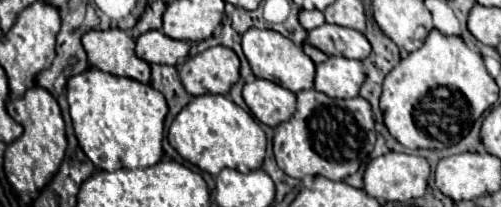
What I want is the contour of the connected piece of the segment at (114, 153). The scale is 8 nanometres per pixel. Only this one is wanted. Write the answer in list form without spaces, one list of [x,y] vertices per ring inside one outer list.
[[[89,68],[67,80],[67,100],[79,146],[97,170],[139,170],[161,160],[167,102],[149,84]]]

